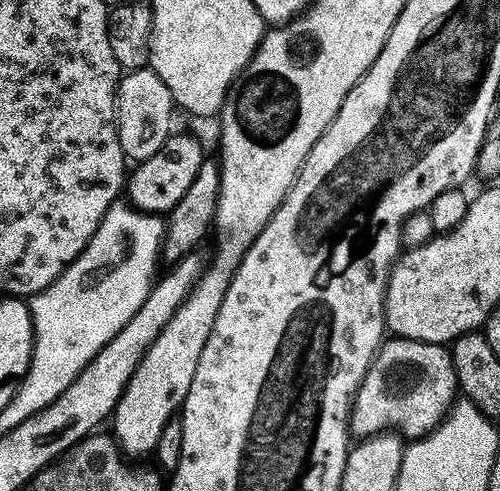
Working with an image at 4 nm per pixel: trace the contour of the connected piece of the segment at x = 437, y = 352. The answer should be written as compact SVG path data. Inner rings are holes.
M389 338L373 355L367 374L352 397L349 427L361 438L375 436L378 432L390 431L397 433L398 436L409 442L420 440L422 436L429 435L431 425L440 424L442 419L448 416L449 410L458 396L459 389L453 365L453 353L446 345Z

